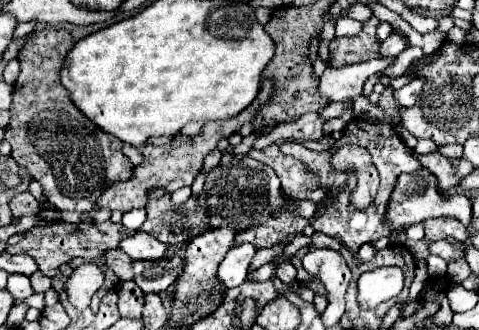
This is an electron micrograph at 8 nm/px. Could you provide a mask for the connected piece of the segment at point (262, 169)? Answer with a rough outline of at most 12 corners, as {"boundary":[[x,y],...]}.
{"boundary":[[223,154],[199,196],[209,228],[237,232],[315,202],[281,196],[273,168]]}

